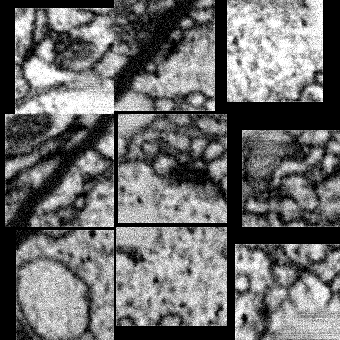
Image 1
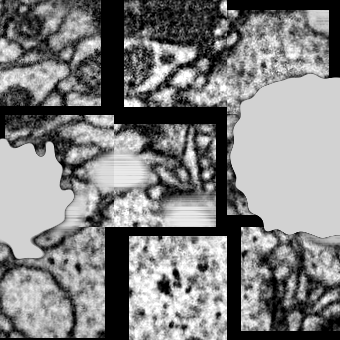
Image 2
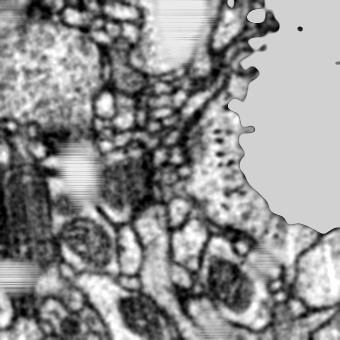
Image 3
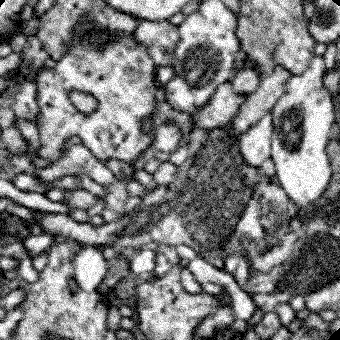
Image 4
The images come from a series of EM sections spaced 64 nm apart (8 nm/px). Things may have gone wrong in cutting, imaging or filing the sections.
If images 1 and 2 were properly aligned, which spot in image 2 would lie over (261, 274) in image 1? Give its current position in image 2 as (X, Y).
(275, 254)

